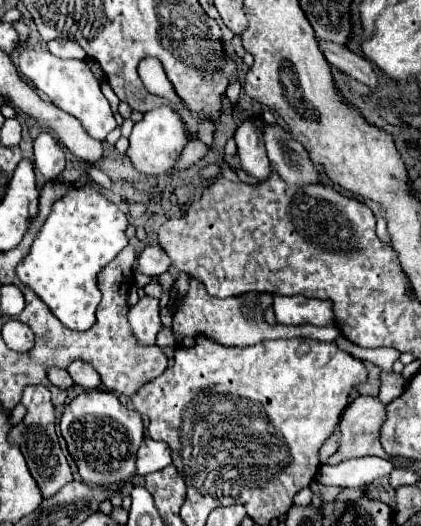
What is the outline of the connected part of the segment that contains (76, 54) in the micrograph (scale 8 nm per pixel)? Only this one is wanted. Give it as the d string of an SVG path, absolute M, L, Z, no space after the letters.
M68 38L63 40L53 40L47 44L47 50L51 54L55 54L57 58L77 58L77 60L85 60L85 52L83 48Z

